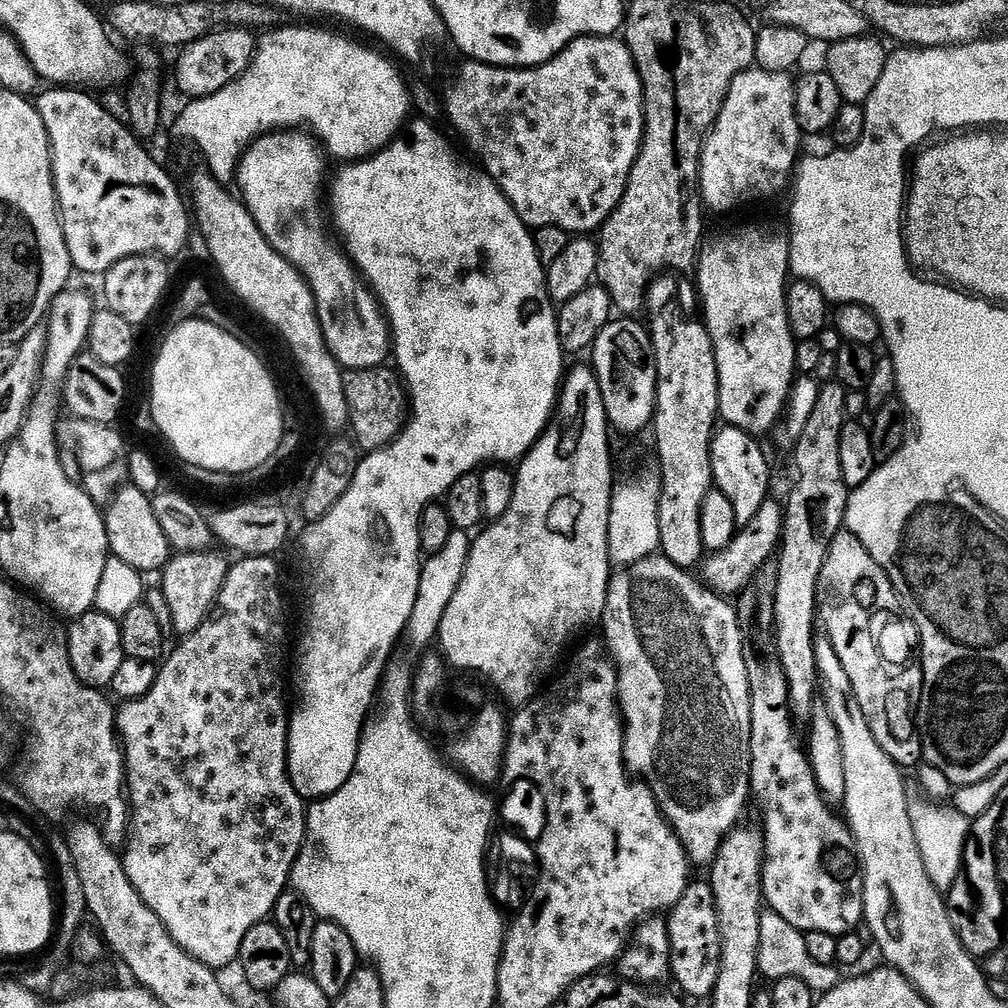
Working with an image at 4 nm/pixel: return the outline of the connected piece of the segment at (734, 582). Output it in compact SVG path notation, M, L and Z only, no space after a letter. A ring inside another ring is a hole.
M769 498L754 514L754 518L747 521L733 536L731 542L711 553L699 565L699 579L705 588L715 592L718 596L725 598L736 598L743 593L744 589L749 587L755 581L757 573L771 559L771 552L777 549L784 526L784 508L775 498ZM709 559L709 560L708 560ZM708 560L708 561L707 561ZM733 596L733 597L732 597Z

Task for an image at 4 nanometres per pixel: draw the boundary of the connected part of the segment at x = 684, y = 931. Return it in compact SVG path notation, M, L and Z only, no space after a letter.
M689 883L682 898L678 898L678 902L667 913L666 923L672 947L668 959L671 979L676 979L681 993L689 992L692 996L711 997L720 963L720 931L716 922L716 903L711 883Z

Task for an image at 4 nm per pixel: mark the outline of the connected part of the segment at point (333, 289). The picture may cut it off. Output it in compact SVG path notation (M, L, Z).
M281 130L259 136L244 155L240 157L240 166L236 169L235 183L240 183L239 195L262 234L279 256L296 268L296 271L308 281L312 296L316 299L316 316L320 324L338 322L344 334L354 338L354 322L350 316L356 316L362 330L370 332L370 326L380 326L386 317L373 293L366 287L365 281L358 275L357 269L350 263L347 255L336 253L334 245L324 233L324 220L320 217L320 186L324 180L324 156L321 145L311 135L302 130Z

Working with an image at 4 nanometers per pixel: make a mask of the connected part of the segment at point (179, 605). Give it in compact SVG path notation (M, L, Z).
M216 550L203 552L182 552L173 555L173 560L164 568L164 584L162 591L166 598L166 606L170 606L172 632L181 637L188 636L198 626L202 626L216 607L216 599L224 585L228 573L229 561L224 561Z

